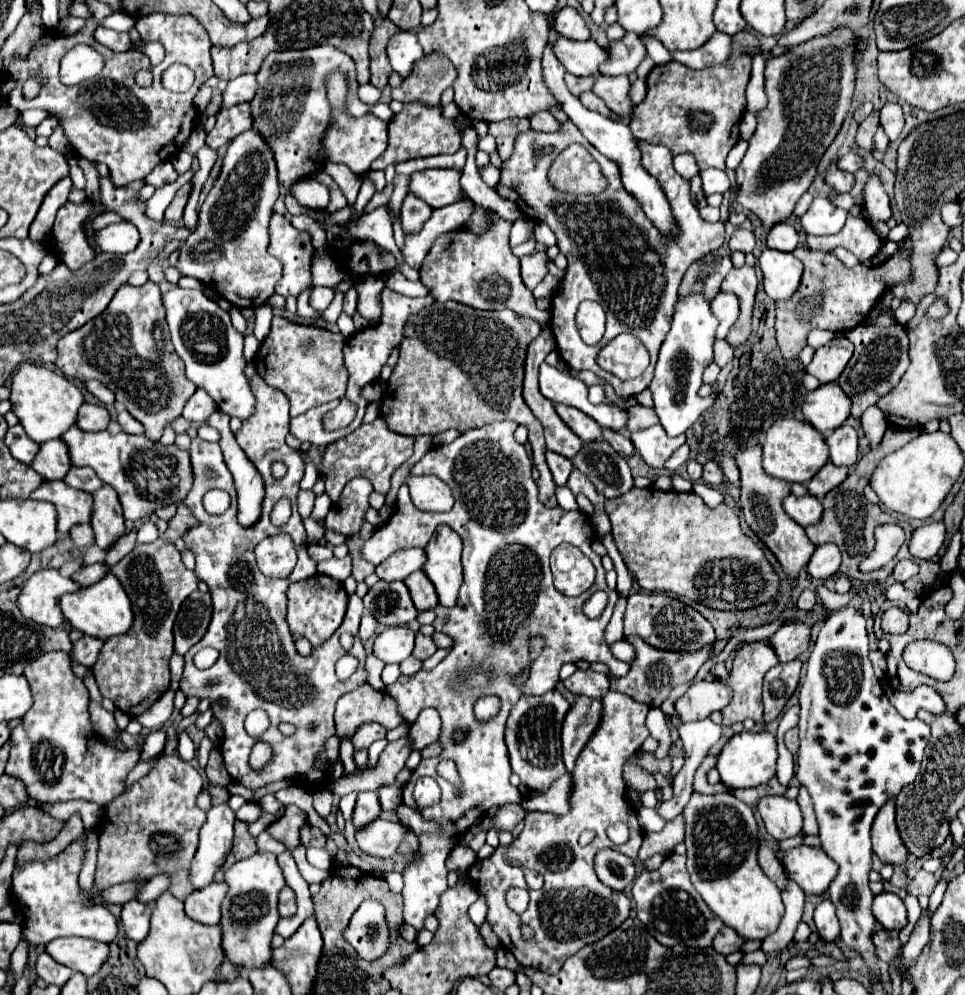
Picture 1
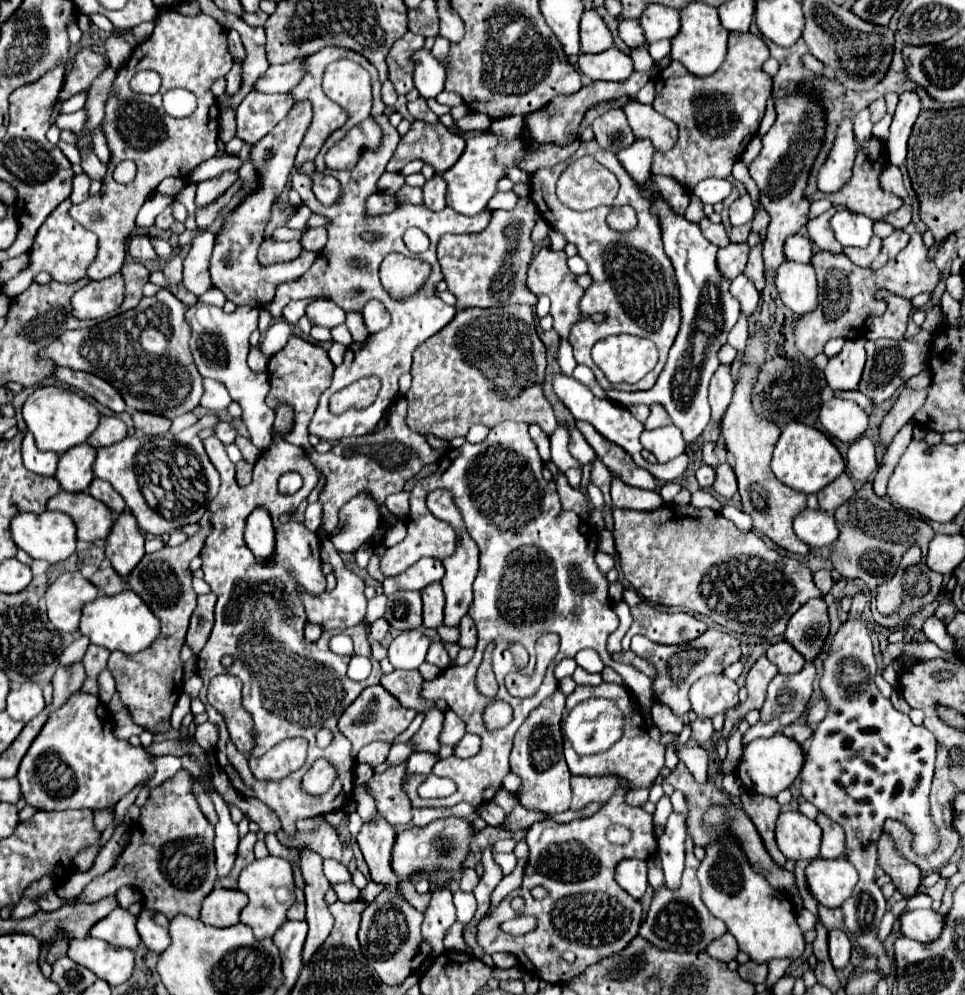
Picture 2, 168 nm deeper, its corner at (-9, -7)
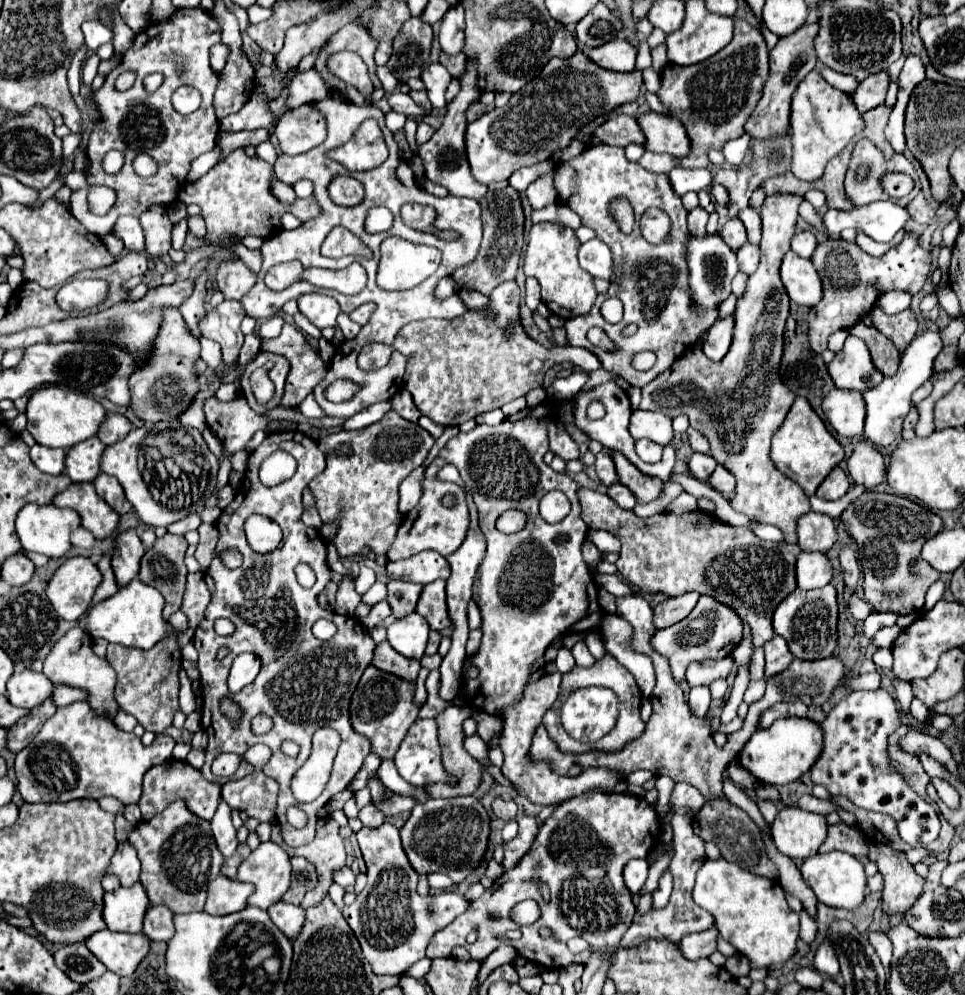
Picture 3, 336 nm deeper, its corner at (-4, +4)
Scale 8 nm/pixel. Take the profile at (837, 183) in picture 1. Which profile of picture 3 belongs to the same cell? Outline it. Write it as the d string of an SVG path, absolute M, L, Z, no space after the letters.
M813 70L797 86L791 100L791 128L793 128L793 174L799 180L815 182L823 176L825 166L835 158L849 140L863 130L861 114L857 112L851 94L827 84L823 76Z

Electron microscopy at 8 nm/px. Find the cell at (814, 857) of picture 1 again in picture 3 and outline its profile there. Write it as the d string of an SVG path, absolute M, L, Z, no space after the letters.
M833 850L833 852L827 852L827 854L809 856L801 864L801 874L803 874L807 886L815 892L817 900L827 904L827 906L833 906L833 908L855 908L855 906L859 906L863 902L865 888L867 888L865 872L863 872L863 864L851 854Z

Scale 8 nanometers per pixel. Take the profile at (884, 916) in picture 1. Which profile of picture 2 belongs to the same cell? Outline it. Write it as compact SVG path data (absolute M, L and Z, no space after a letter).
M916 909L910 913L902 913L902 935L910 937L914 941L930 943L940 937L944 929L944 915L940 915L934 909Z

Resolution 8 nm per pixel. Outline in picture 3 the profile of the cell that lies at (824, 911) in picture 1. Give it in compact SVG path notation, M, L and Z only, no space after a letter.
M823 940L823 944L817 948L815 954L815 968L819 974L825 974L827 978L833 978L839 972L839 962L837 962L837 954L833 950L833 946Z

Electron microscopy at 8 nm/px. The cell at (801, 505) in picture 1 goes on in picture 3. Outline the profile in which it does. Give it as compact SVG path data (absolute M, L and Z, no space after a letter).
M807 512L797 520L799 546L805 552L827 552L835 540L835 520L821 512Z

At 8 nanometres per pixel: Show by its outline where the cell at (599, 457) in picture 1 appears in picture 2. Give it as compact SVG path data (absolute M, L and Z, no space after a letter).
M616 475L612 479L612 505L620 509L634 509L634 511L650 511L660 509L664 505L664 499L656 491L646 489L634 489L630 485L624 485Z

